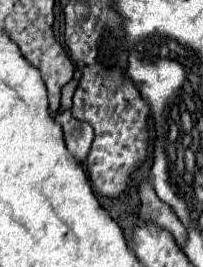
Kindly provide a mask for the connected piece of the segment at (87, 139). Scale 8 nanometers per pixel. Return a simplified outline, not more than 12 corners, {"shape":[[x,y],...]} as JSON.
{"shape":[[69,110],[57,112],[55,120],[63,128],[65,144],[83,162],[93,128],[75,120]]}

